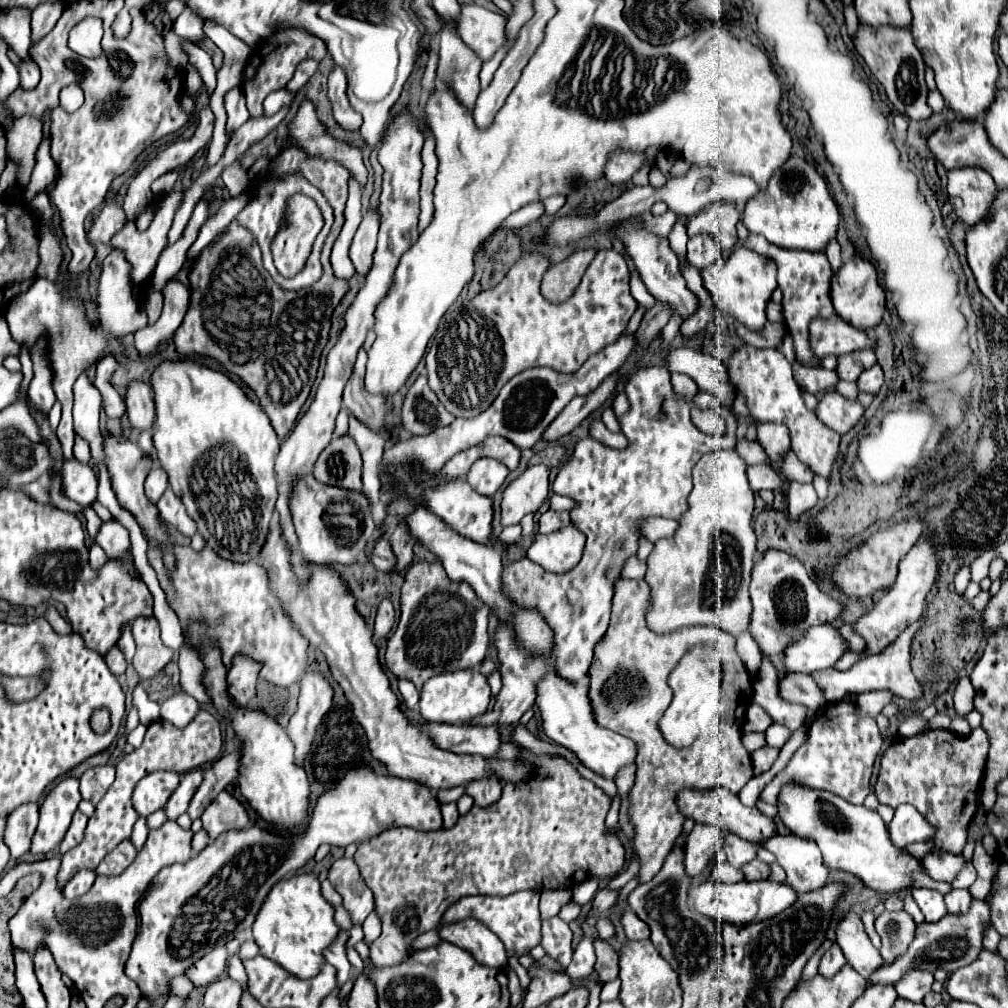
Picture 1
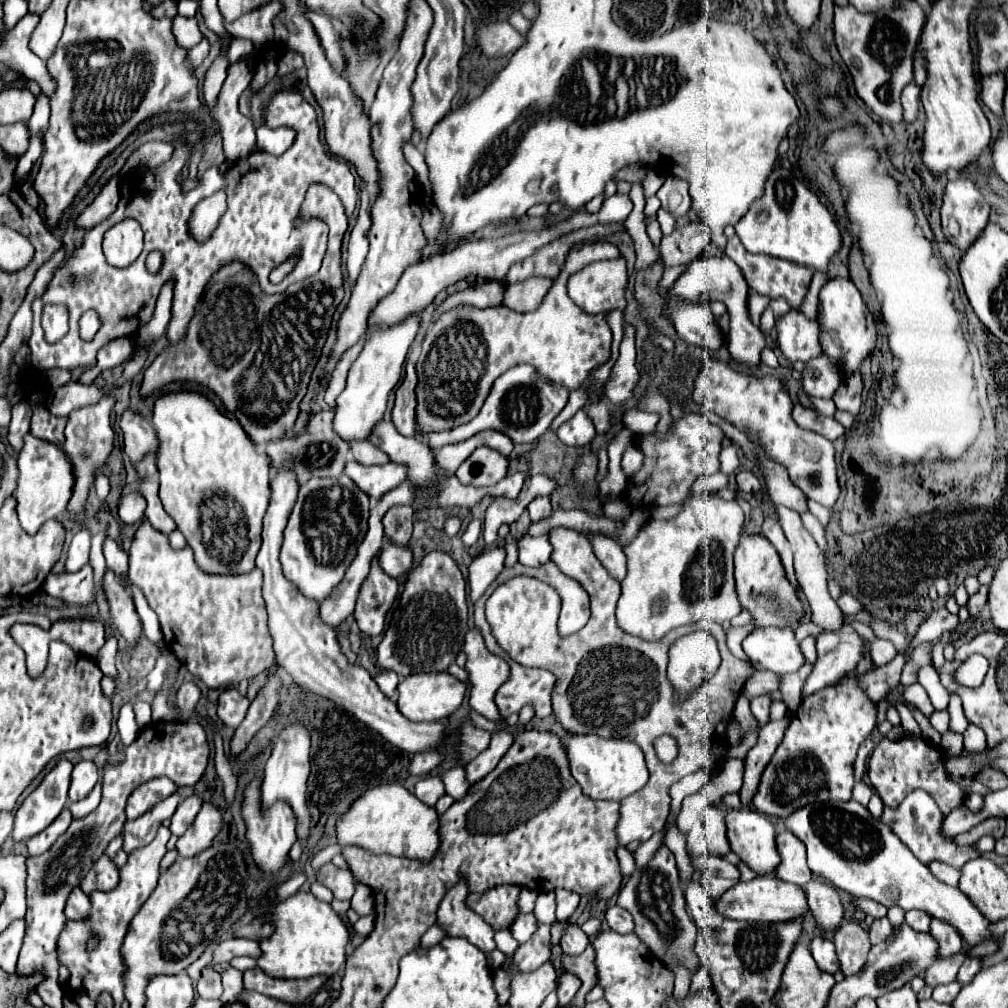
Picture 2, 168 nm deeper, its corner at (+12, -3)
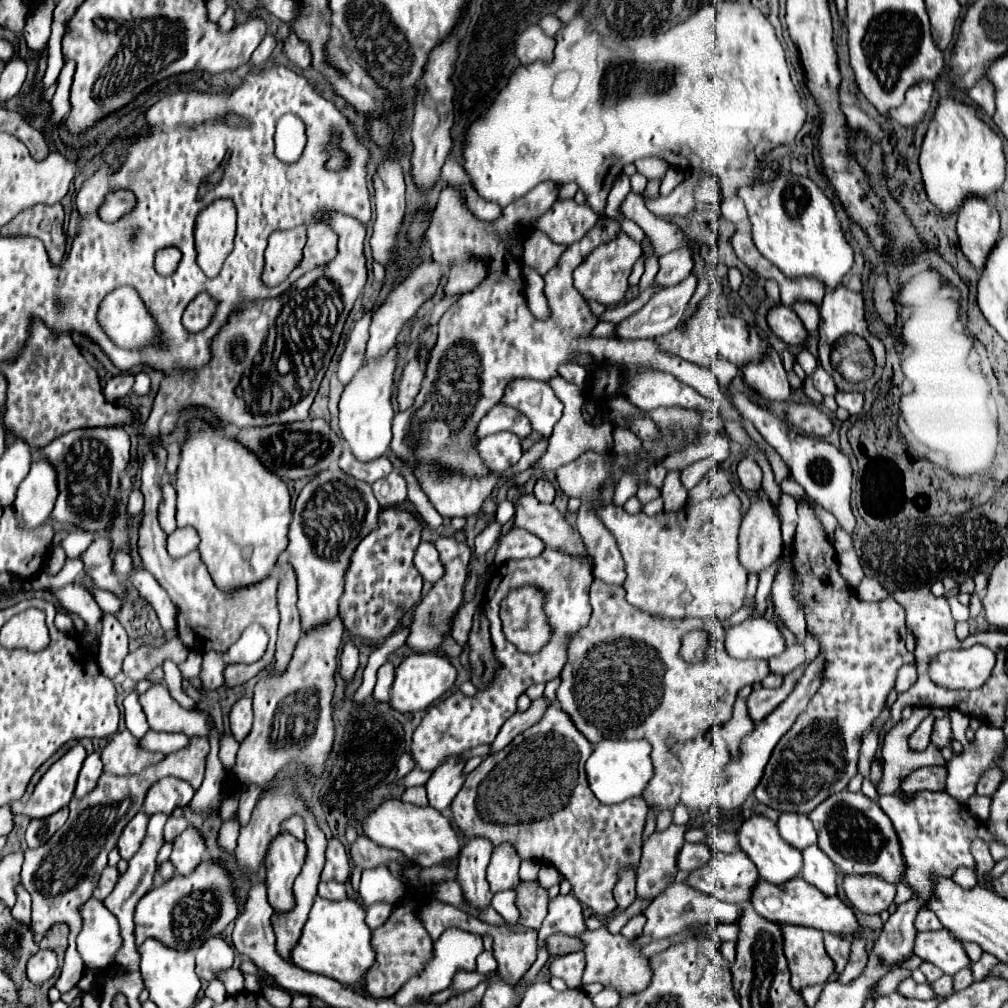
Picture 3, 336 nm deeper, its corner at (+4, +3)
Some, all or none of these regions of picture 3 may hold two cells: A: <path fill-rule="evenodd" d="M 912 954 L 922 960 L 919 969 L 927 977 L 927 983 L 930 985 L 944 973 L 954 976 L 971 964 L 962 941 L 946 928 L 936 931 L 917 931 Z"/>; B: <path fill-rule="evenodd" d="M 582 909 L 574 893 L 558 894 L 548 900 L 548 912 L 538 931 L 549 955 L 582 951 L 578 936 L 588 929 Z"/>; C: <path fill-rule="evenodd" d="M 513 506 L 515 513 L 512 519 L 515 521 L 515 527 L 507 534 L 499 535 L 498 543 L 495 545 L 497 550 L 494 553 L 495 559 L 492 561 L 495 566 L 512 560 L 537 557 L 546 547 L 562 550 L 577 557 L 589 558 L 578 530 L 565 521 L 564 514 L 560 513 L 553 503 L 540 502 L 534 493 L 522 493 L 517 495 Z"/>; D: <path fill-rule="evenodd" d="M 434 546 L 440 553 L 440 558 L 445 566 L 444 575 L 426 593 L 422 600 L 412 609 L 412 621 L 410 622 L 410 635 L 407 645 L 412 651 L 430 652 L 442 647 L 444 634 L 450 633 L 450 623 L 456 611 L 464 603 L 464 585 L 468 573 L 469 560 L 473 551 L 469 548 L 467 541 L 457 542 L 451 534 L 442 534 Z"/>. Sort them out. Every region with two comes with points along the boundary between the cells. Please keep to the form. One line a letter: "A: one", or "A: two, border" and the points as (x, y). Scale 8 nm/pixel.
A: two, border (922, 961), (925, 960), (933, 963), (943, 973)
B: two, border (577, 937), (557, 931), (550, 933), (542, 939)
C: two, border (515, 527), (527, 529), (546, 546)
D: one

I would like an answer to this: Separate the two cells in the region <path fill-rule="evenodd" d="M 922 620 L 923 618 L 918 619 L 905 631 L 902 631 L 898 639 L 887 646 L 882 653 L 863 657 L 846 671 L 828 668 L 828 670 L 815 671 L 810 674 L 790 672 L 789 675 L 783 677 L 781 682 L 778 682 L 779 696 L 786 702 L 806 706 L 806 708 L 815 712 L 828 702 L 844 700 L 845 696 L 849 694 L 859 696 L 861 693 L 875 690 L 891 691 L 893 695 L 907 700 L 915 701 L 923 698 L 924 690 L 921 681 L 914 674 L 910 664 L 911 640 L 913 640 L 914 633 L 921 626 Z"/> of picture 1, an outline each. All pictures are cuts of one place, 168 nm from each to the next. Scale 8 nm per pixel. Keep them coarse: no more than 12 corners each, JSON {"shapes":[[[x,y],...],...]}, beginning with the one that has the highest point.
{"shapes":[[[923,618],[846,671],[810,673],[827,702],[887,690],[924,697],[910,664]],[[790,672],[778,684],[786,702],[815,712],[828,703],[810,674]]]}

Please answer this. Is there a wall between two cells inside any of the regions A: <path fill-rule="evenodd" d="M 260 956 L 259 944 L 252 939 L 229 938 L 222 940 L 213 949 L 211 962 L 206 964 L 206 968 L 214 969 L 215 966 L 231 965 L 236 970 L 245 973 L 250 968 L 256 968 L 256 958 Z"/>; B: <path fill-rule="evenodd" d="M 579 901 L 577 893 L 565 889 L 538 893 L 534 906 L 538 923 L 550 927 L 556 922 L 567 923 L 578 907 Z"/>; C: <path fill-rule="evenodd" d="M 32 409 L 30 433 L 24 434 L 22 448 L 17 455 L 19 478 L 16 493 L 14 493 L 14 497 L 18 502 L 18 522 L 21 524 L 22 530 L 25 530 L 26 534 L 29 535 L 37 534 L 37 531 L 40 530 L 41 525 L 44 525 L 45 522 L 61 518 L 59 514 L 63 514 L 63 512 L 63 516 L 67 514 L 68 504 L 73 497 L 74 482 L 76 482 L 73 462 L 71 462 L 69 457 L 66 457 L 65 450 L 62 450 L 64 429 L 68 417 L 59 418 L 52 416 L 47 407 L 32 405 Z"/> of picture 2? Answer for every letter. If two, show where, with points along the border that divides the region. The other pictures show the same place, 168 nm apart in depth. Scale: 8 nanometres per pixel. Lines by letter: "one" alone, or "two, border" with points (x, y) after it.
A: two, border (255, 958), (251, 955), (238, 955), (229, 961), (230, 964)
B: two, border (554, 892), (555, 919), (557, 921)
C: two, border (30, 433), (46, 440), (61, 446)

